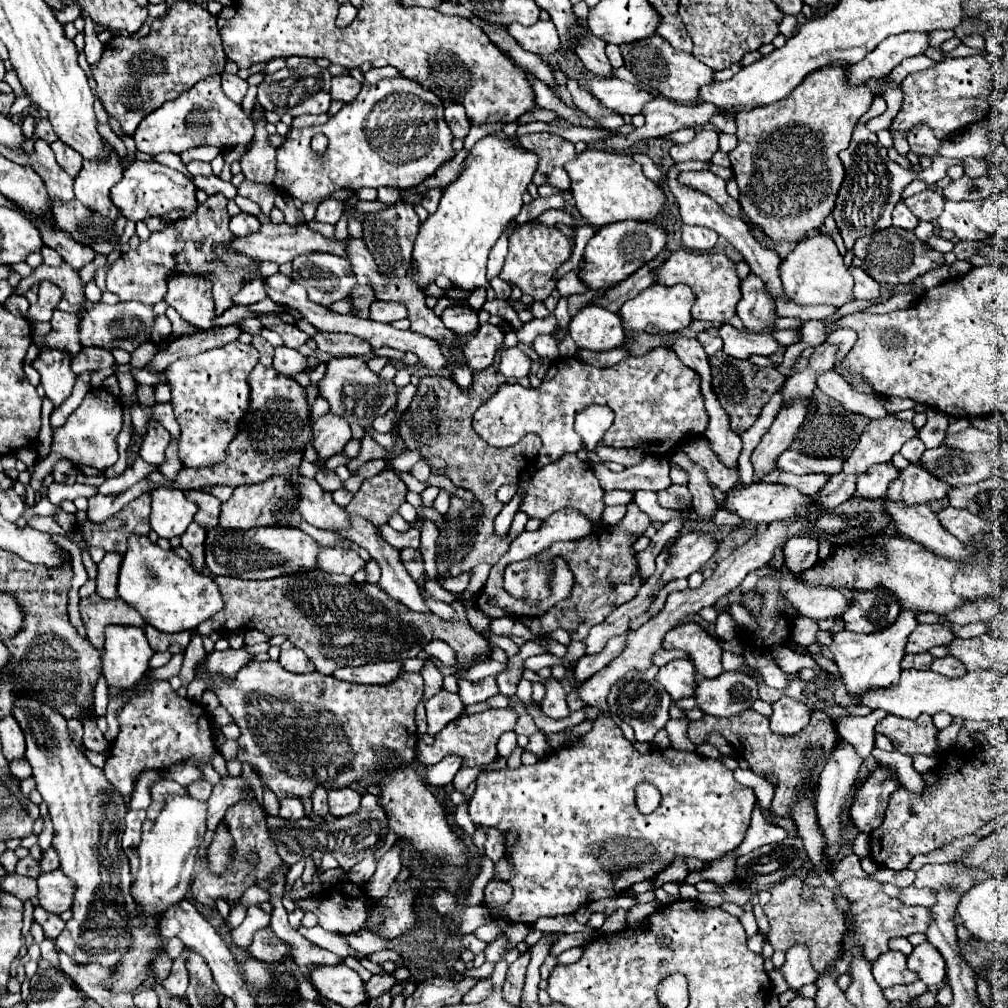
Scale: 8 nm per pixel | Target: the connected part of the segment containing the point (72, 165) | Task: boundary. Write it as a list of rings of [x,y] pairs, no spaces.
[[[51,142],[51,148],[55,152],[55,158],[57,158],[57,164],[71,176],[75,178],[81,170],[81,164],[83,164],[83,158],[79,158],[79,154],[75,154],[75,150],[71,150],[71,146],[67,146],[65,142]]]

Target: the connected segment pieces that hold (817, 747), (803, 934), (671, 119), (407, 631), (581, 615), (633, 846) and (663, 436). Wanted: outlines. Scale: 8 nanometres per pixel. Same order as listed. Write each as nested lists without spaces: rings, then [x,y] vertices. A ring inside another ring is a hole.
[[[745,710],[743,714],[731,716],[731,718],[715,718],[715,716],[703,716],[703,720],[689,722],[689,738],[693,744],[703,744],[705,738],[717,732],[721,734],[735,752],[749,762],[749,768],[759,774],[767,776],[773,774],[777,778],[775,786],[775,798],[769,806],[769,814],[777,818],[793,818],[793,804],[799,802],[799,792],[803,786],[803,794],[817,792],[817,778],[831,758],[831,750],[839,744],[839,734],[835,730],[833,720],[821,712],[815,710],[811,714],[809,724],[795,736],[777,736],[769,730],[769,718],[761,716],[755,710]]]
[[[795,876],[771,888],[771,900],[767,902],[767,906],[763,906],[765,916],[769,918],[769,926],[771,926],[767,940],[775,950],[781,950],[781,952],[785,952],[793,944],[809,946],[813,968],[817,972],[825,972],[827,966],[835,962],[841,954],[841,936],[845,932],[843,914],[835,910],[835,898],[831,890],[815,888],[813,902],[807,902],[807,906],[799,894],[801,894],[801,880]]]
[[[653,98],[651,102],[647,102],[647,106],[643,106],[643,116],[645,116],[643,130],[634,130],[623,136],[623,150],[642,139],[659,138],[679,128],[703,126],[717,112],[719,110],[709,102],[685,106],[671,100],[667,102],[667,98]]]
[[[313,570],[303,576],[277,576],[273,580],[239,580],[239,578],[229,578],[229,576],[215,576],[215,584],[219,586],[219,592],[223,594],[223,610],[201,622],[197,626],[197,632],[201,636],[211,636],[213,632],[221,634],[221,628],[225,634],[237,632],[237,630],[251,630],[257,628],[263,634],[271,636],[287,636],[293,646],[301,648],[311,662],[315,664],[317,672],[331,674],[333,670],[341,666],[359,666],[359,664],[369,664],[369,662],[379,662],[379,660],[407,660],[407,658],[417,658],[421,652],[423,642],[429,642],[433,638],[445,640],[457,656],[455,668],[471,668],[483,660],[489,660],[485,654],[489,650],[489,644],[483,636],[479,636],[467,622],[467,610],[459,610],[457,618],[453,622],[445,622],[437,616],[425,616],[407,610],[393,598],[387,598],[379,586],[373,584],[357,584],[355,580],[349,580],[347,576],[337,576],[337,574],[327,574],[323,570]]]
[[[629,502],[627,514],[617,524],[615,532],[595,530],[595,534],[591,534],[589,538],[583,538],[579,542],[557,542],[544,551],[549,552],[551,558],[563,556],[567,560],[575,576],[575,586],[569,598],[561,600],[547,614],[541,616],[543,632],[553,632],[555,628],[563,628],[571,634],[573,640],[583,640],[595,624],[601,624],[617,606],[629,602],[637,594],[643,582],[639,576],[635,576],[635,556],[631,552],[633,540],[629,536],[639,538],[649,524],[651,524],[649,516],[641,512],[635,502]]]
[[[601,714],[595,724],[593,724],[593,730],[587,732],[583,736],[585,744],[583,746],[563,746],[555,752],[551,752],[545,760],[539,760],[537,764],[533,766],[521,766],[517,770],[509,770],[509,768],[503,768],[503,770],[483,770],[479,776],[477,776],[477,790],[473,794],[473,798],[469,800],[469,816],[475,824],[479,826],[493,826],[497,830],[501,830],[505,836],[507,836],[507,844],[505,844],[505,856],[497,862],[495,866],[495,876],[509,882],[513,886],[513,898],[511,902],[505,906],[503,910],[503,916],[507,916],[511,922],[523,922],[523,924],[531,924],[535,922],[537,918],[543,918],[543,916],[557,916],[557,914],[571,914],[577,910],[577,906],[583,906],[583,904],[589,904],[597,898],[607,898],[607,894],[619,894],[619,892],[625,892],[629,886],[633,886],[635,882],[641,882],[641,880],[647,880],[647,878],[653,878],[655,874],[659,874],[675,856],[695,856],[699,858],[701,862],[711,862],[711,860],[717,860],[721,858],[725,852],[737,848],[743,838],[745,838],[745,832],[749,828],[749,820],[751,820],[751,810],[755,806],[755,794],[751,788],[747,786],[741,786],[735,778],[733,778],[733,772],[729,768],[725,768],[719,760],[713,760],[713,758],[699,758],[699,754],[695,752],[677,752],[673,748],[663,748],[663,750],[655,750],[651,754],[639,754],[635,752],[635,748],[631,746],[631,742],[623,736],[623,732],[619,730],[619,726],[605,714]],[[639,784],[651,784],[655,786],[663,800],[661,800],[661,806],[653,812],[653,814],[641,814],[637,804],[635,804],[635,788]]]
[[[655,348],[641,358],[625,358],[609,368],[593,368],[579,362],[577,358],[557,360],[545,374],[539,388],[523,388],[519,384],[501,384],[497,392],[483,402],[473,416],[473,430],[491,446],[513,446],[525,434],[537,434],[543,440],[539,452],[539,468],[557,462],[563,454],[579,452],[585,448],[585,442],[573,430],[575,416],[591,404],[605,404],[615,412],[615,422],[603,436],[605,446],[613,448],[645,448],[647,454],[669,454],[679,446],[687,434],[703,434],[709,422],[709,416],[703,406],[703,396],[699,392],[699,376],[679,362],[679,356],[671,348]]]

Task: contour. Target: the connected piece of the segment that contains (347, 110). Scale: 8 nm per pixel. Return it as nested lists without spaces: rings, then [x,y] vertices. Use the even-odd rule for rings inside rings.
[[[385,78],[375,84],[363,84],[359,96],[345,104],[331,120],[323,126],[311,128],[291,128],[285,136],[281,148],[277,148],[277,172],[273,178],[273,186],[279,194],[287,194],[291,198],[299,198],[303,202],[327,200],[337,190],[353,190],[361,188],[381,188],[391,186],[397,190],[407,190],[417,186],[421,180],[431,176],[443,162],[455,156],[451,148],[451,130],[443,118],[443,102],[431,94],[431,90],[421,88],[417,82],[409,78]],[[315,134],[325,134],[329,138],[329,146],[323,154],[317,154],[309,142]]]

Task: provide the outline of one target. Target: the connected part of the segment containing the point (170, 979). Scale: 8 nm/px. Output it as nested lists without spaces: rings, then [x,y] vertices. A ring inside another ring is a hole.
[[[183,948],[181,956],[173,962],[173,968],[171,968],[171,974],[163,980],[163,986],[165,990],[175,996],[175,998],[185,998],[185,990],[187,990],[187,984],[189,984],[189,974],[187,974],[187,954],[191,950],[189,948]]]

